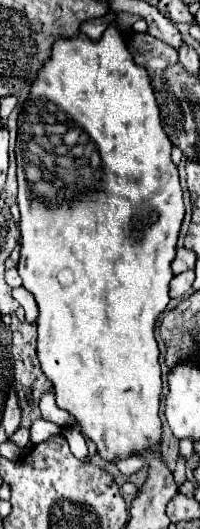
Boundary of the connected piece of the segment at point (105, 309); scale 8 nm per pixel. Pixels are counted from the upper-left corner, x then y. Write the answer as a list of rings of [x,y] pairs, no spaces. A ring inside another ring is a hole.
[[[110,23],[104,31],[104,35],[100,37],[100,41],[90,41],[88,37],[78,35],[76,39],[60,39],[60,43],[56,43],[56,47],[52,47],[52,59],[48,61],[48,67],[44,67],[44,71],[40,71],[36,83],[32,85],[32,91],[22,105],[22,111],[20,111],[18,119],[20,119],[18,121],[20,127],[18,127],[16,159],[18,159],[18,207],[20,207],[20,233],[22,233],[22,251],[20,251],[20,261],[18,261],[18,273],[22,277],[22,285],[30,293],[34,293],[36,303],[38,303],[38,311],[40,311],[40,315],[36,319],[36,325],[38,325],[38,359],[40,359],[42,371],[52,381],[58,407],[66,409],[74,417],[76,425],[80,427],[80,433],[86,439],[94,441],[94,445],[98,449],[98,455],[104,461],[114,461],[116,463],[120,459],[128,459],[128,457],[134,457],[134,455],[140,455],[140,453],[156,453],[160,443],[162,443],[162,421],[158,417],[160,395],[162,395],[162,379],[160,379],[160,363],[158,363],[160,347],[158,347],[154,331],[156,331],[158,315],[170,303],[168,291],[170,291],[170,281],[174,277],[174,273],[170,269],[170,263],[172,263],[174,253],[176,253],[176,241],[178,241],[178,233],[180,233],[182,219],[184,219],[184,203],[182,203],[182,189],[180,189],[180,181],[178,181],[178,169],[170,159],[172,143],[162,129],[162,123],[160,123],[160,117],[158,117],[158,105],[156,105],[156,99],[154,99],[154,93],[152,93],[150,79],[148,79],[146,71],[132,61],[132,55],[128,51],[126,43],[120,37],[120,31]],[[50,105],[56,105],[66,115],[72,115],[76,125],[84,129],[98,147],[102,169],[104,169],[104,175],[100,186],[96,189],[97,191],[89,190],[87,192],[96,193],[94,197],[92,195],[80,195],[80,197],[74,197],[74,201],[64,203],[64,205],[56,205],[56,207],[42,201],[42,191],[48,191],[48,189],[60,191],[60,187],[68,187],[70,181],[66,179],[66,157],[54,155],[56,147],[46,147],[46,143],[44,143],[44,135],[48,135],[44,123],[50,123]]]

